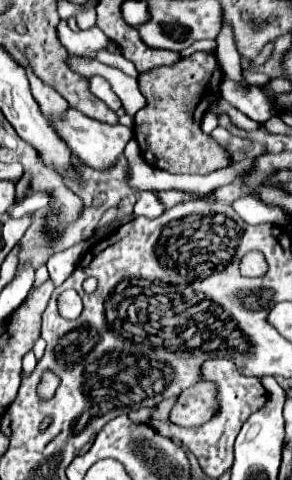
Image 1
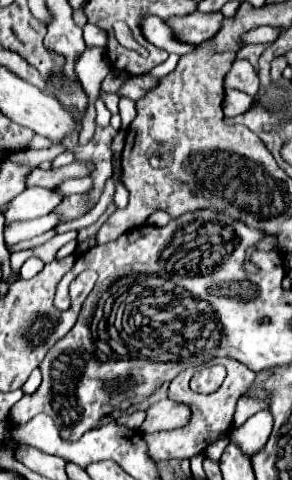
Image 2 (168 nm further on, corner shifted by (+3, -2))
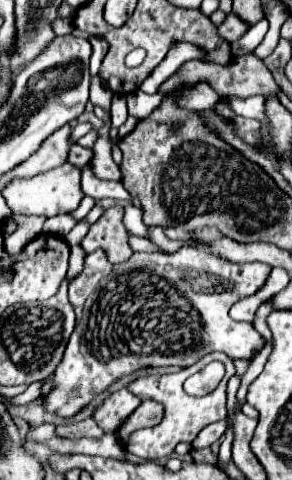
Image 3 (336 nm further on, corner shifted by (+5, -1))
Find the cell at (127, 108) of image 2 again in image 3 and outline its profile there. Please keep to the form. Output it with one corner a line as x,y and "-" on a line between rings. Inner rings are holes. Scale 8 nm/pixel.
136,90
132,94
126,96
128,98
128,114
134,116
134,118
146,118
152,114
152,110
156,110
160,104
160,94
154,94
154,96
148,96
144,94
142,90

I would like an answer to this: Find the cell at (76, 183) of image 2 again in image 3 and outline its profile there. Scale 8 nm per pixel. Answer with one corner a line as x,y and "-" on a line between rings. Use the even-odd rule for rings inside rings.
84,166
82,168
82,190
86,196
92,196
92,198
114,198
114,200
128,200
134,206
141,208
141,204
138,199
133,198
126,192
126,188
120,184
120,182
108,182
108,180
100,180
94,176
94,172

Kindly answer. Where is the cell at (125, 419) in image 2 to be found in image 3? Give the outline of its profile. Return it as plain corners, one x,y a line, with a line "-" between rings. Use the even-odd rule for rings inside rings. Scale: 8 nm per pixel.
122,388
94,408
94,420
104,432
116,432
120,424
130,416
130,412
138,408
138,404
140,400

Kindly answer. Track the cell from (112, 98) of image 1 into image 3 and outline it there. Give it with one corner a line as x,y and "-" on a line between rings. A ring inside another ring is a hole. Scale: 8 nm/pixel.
116,94
112,100
112,108
110,108
110,118
112,118
112,128
120,128
126,118
128,118
128,110
126,110
126,96

